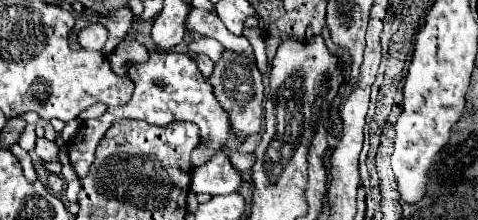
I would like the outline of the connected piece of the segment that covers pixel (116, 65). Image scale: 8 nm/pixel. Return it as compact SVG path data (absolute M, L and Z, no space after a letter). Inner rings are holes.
M122 41L122 47L118 47L118 51L108 57L110 67L116 75L126 75L128 67L132 63L144 63L148 61L148 49L144 45L140 45L138 41Z

